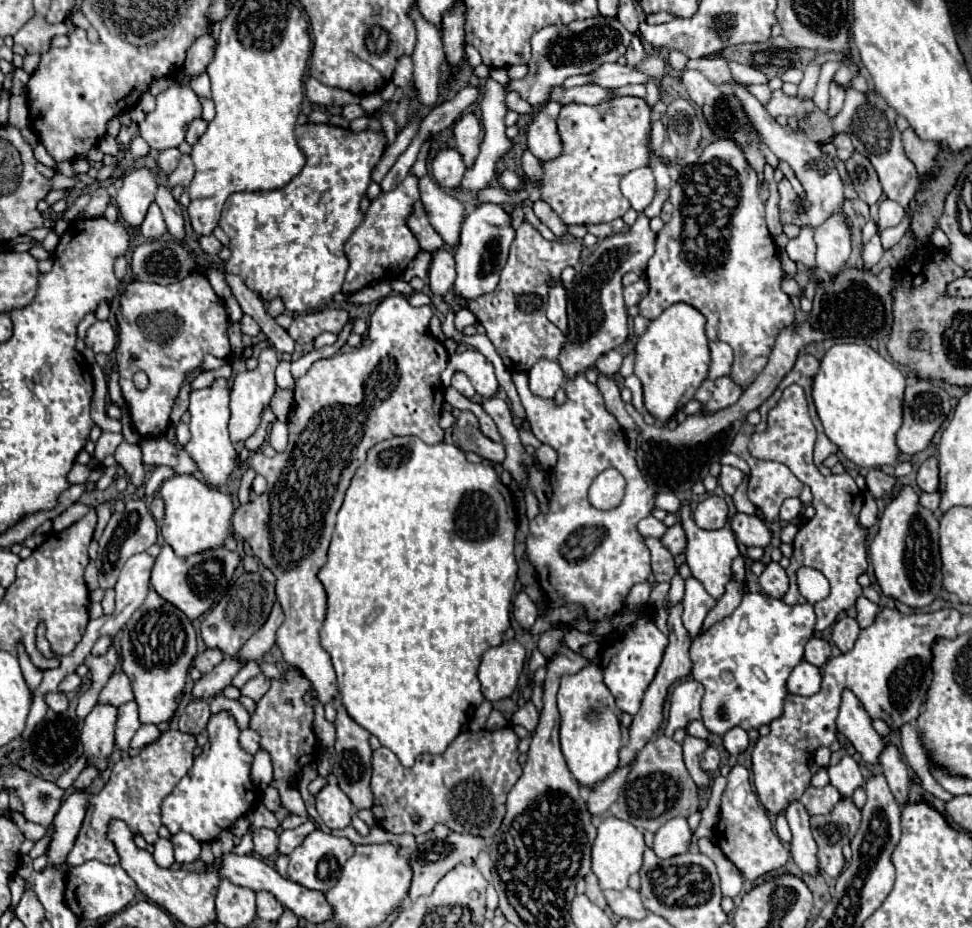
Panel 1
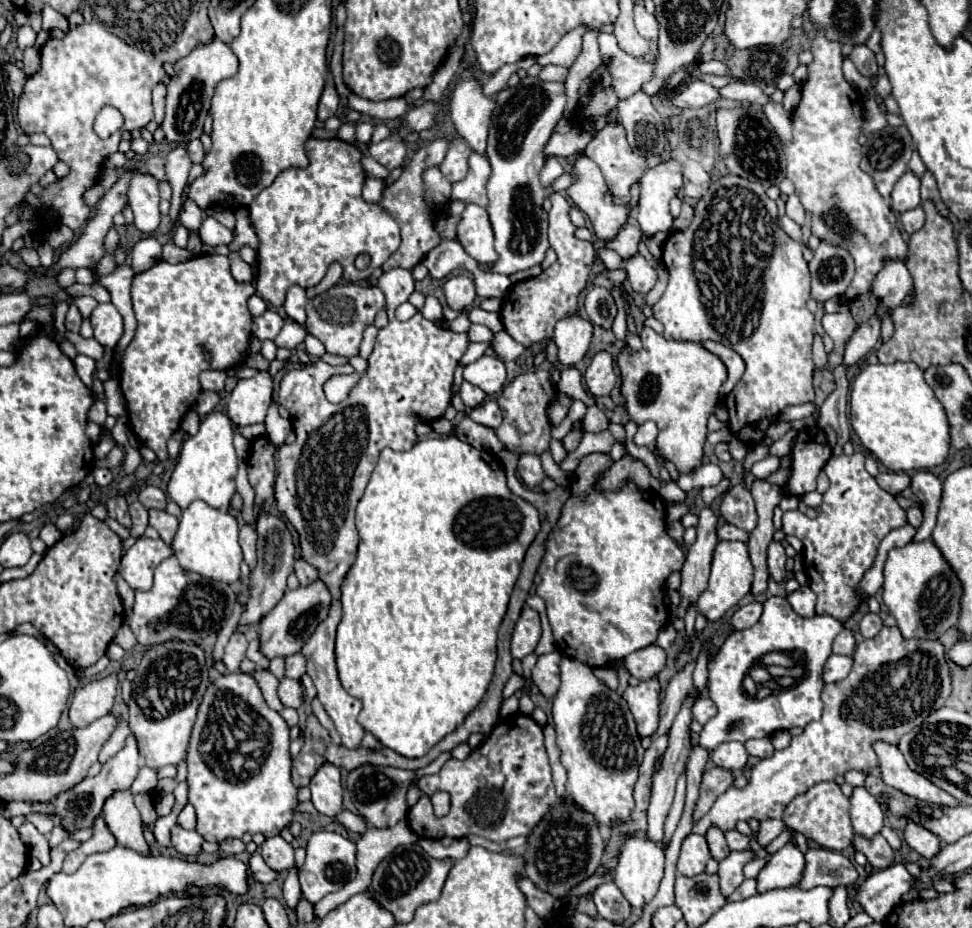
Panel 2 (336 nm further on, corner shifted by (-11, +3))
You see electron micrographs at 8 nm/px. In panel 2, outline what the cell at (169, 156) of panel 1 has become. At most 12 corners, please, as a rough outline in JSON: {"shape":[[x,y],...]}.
{"shape":[[184,147],[166,157],[166,181],[172,185],[172,221],[182,209],[192,161]]}

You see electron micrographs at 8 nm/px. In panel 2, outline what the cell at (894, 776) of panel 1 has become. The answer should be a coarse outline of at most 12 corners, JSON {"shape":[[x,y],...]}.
{"shape":[[908,821],[904,839],[920,857],[940,851],[940,839]]}

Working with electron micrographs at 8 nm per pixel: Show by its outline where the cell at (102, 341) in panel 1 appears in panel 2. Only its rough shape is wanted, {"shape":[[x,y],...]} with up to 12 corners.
{"shape":[[112,303],[98,305],[90,315],[94,339],[116,347],[124,329]]}

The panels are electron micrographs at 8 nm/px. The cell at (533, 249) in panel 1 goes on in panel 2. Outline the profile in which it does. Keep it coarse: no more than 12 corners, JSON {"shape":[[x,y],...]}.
{"shape":[[552,193],[548,237],[558,261],[516,283],[500,311],[524,347],[550,341],[576,313],[594,263],[574,237],[570,203]]}

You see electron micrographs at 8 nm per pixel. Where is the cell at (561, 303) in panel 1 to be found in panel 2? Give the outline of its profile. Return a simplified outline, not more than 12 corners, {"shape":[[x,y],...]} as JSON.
{"shape":[[598,353],[584,373],[594,397],[610,395],[616,385],[612,357]]}

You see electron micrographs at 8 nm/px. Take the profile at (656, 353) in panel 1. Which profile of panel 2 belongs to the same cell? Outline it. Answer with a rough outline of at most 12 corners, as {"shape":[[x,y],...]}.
{"shape":[[650,327],[616,359],[636,425],[678,473],[704,461],[726,367]]}

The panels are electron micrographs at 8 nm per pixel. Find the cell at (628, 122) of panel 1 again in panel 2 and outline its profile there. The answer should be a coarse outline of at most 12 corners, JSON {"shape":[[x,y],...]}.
{"shape":[[624,127],[600,129],[586,155],[602,169],[616,203],[646,159],[630,149]]}

